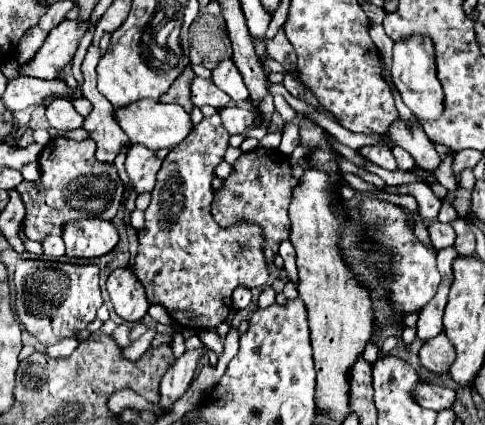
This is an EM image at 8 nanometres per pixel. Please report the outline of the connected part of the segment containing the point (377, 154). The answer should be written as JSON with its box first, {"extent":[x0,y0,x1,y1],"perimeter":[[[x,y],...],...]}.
{"extent":[359,144,397,170],"perimeter":[[[375,144],[375,146],[363,146],[359,148],[359,152],[373,164],[381,166],[381,168],[387,168],[387,170],[397,170],[397,162],[391,154],[391,150],[383,144]]]}

